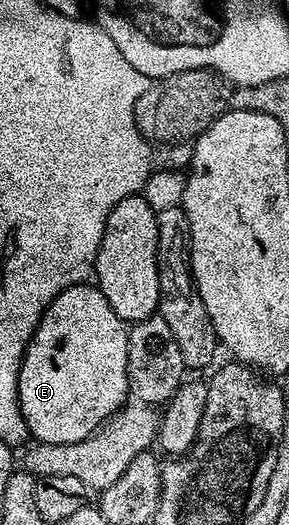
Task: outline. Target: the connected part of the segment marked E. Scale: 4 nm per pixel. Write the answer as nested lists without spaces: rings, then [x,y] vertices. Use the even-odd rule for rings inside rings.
[[[92,283],[72,284],[70,288],[60,292],[47,306],[47,310],[43,315],[41,315],[39,326],[35,330],[33,337],[29,339],[29,345],[25,348],[25,357],[21,360],[19,382],[17,383],[17,397],[19,398],[19,406],[21,407],[25,424],[29,427],[29,436],[34,441],[42,444],[66,444],[67,442],[79,442],[83,438],[90,436],[96,428],[100,428],[113,413],[122,408],[129,396],[128,353],[129,328],[126,321],[121,320],[119,314],[115,314],[115,310],[111,310],[111,302],[107,302],[107,298],[103,298],[100,288]]]

